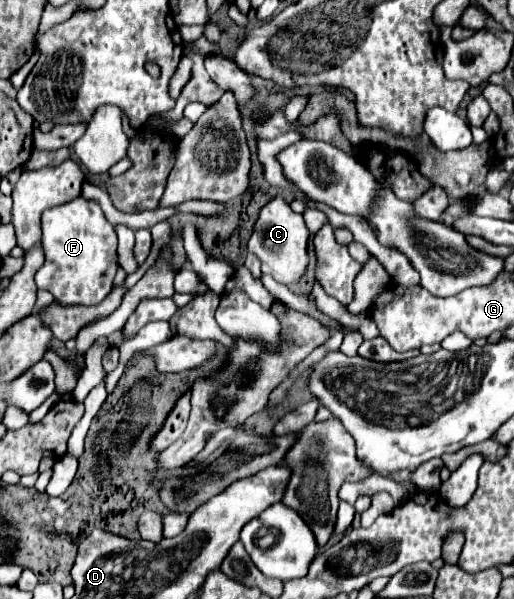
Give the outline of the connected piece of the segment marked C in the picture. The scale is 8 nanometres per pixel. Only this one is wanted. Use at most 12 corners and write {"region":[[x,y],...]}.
{"region":[[277,194],[261,208],[247,250],[281,284],[309,264],[303,216]]}

